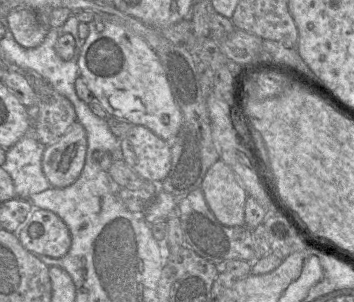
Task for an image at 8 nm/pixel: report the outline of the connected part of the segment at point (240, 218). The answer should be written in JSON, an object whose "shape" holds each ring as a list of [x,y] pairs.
{"shape":[[[218,160],[208,169],[201,189],[208,207],[222,225],[245,225],[245,202],[248,194],[226,163]]]}

